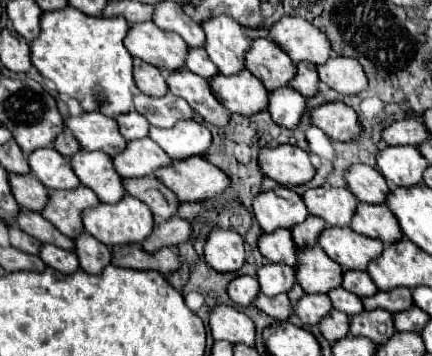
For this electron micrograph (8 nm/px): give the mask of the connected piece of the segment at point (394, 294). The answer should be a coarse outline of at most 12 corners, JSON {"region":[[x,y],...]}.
{"region":[[406,287],[378,291],[362,299],[366,311],[380,307],[390,313],[414,307]]}

